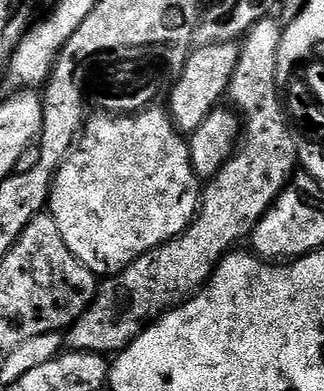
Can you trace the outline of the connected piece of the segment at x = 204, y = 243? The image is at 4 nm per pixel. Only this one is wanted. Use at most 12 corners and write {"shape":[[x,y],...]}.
{"shape":[[257,21],[227,94],[238,147],[181,236],[97,287],[71,351],[119,354],[195,296],[297,171],[282,28]]}

